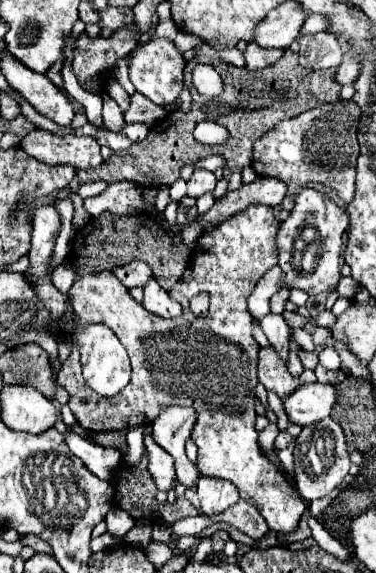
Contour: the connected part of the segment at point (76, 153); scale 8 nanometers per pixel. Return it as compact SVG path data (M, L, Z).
M34 128L28 136L22 138L20 146L26 154L50 166L70 164L78 170L88 170L98 168L104 162L100 156L100 144L94 136L60 138L48 130Z

